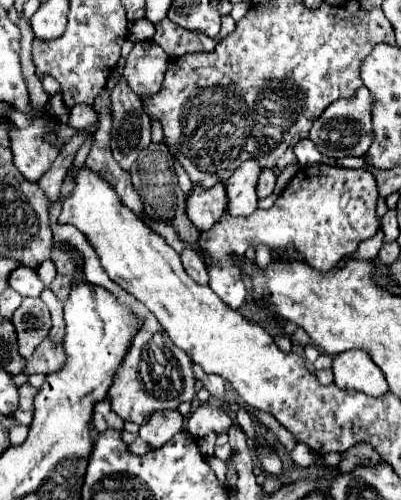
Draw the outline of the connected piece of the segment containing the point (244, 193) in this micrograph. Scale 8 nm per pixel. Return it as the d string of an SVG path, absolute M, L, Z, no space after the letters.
M248 159L244 165L240 165L232 177L226 181L226 193L228 193L228 213L230 215L250 215L256 211L256 183L260 175L260 167L256 161Z

